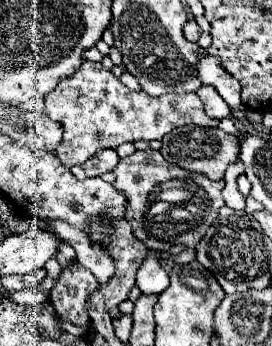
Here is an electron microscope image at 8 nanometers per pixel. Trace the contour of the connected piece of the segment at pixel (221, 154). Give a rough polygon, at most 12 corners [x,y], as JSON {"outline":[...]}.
{"outline":[[183,126],[161,154],[221,180],[239,160],[239,140],[219,128]]}

